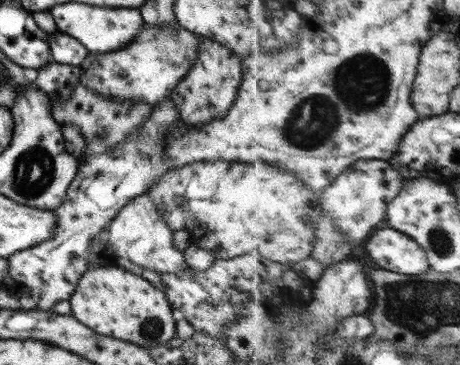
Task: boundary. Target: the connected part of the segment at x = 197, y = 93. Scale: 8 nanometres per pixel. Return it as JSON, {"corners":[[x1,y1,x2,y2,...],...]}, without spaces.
{"corners":[[203,40,203,44,199,44,197,58,189,68,189,72,172,88,171,101,174,102,181,120,193,124,206,123,211,118,225,116,227,108,235,100,239,80,241,80,241,68,237,62,237,55,217,42]]}

